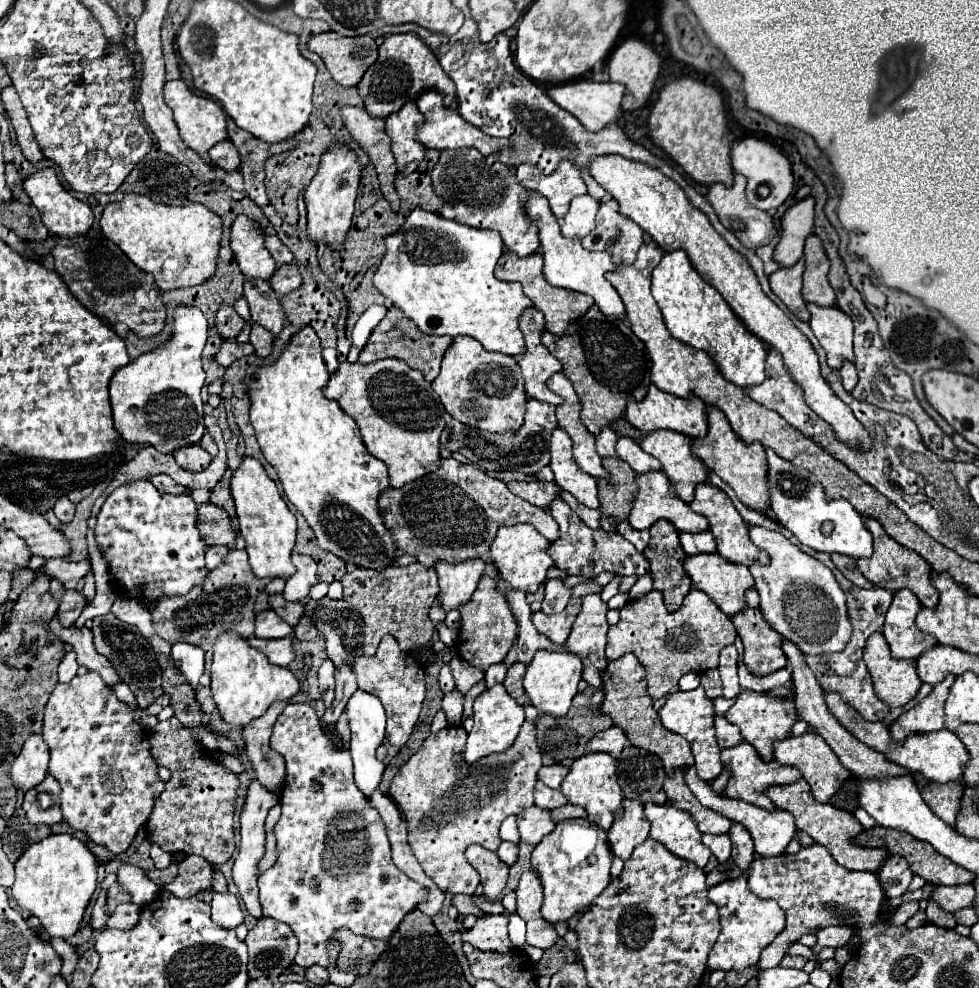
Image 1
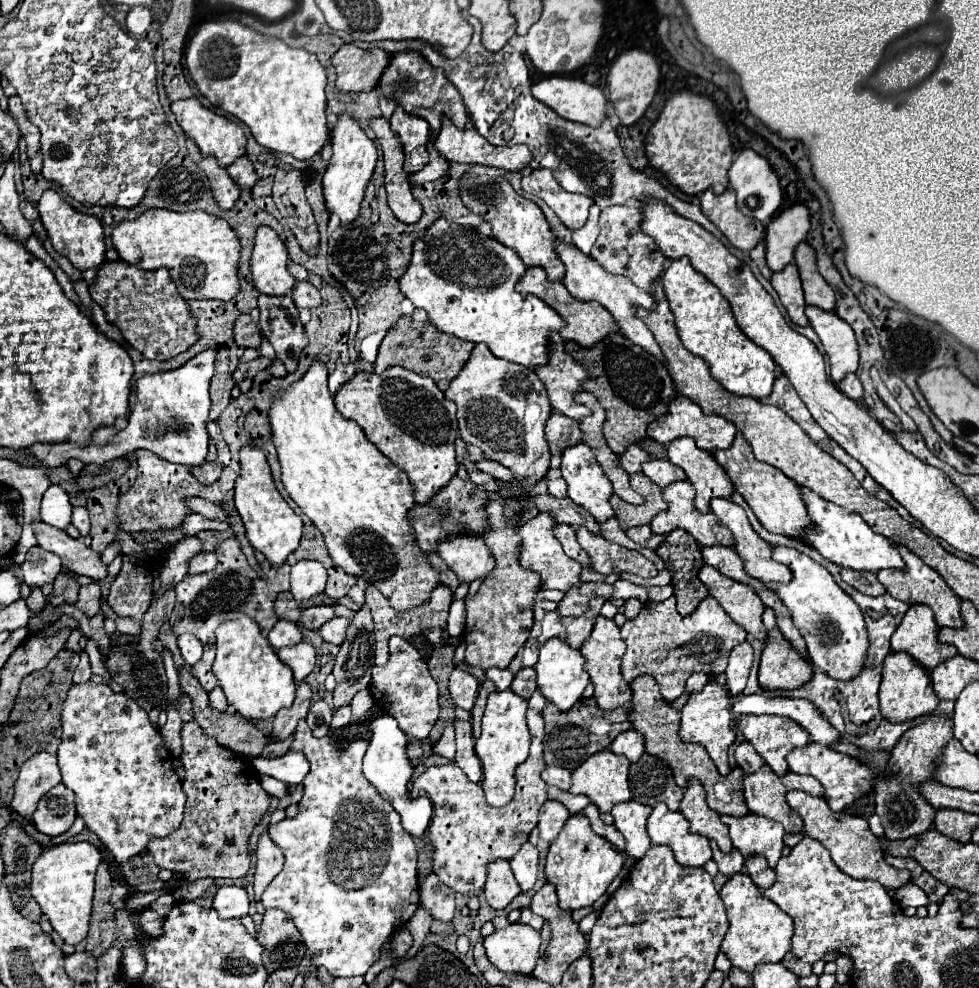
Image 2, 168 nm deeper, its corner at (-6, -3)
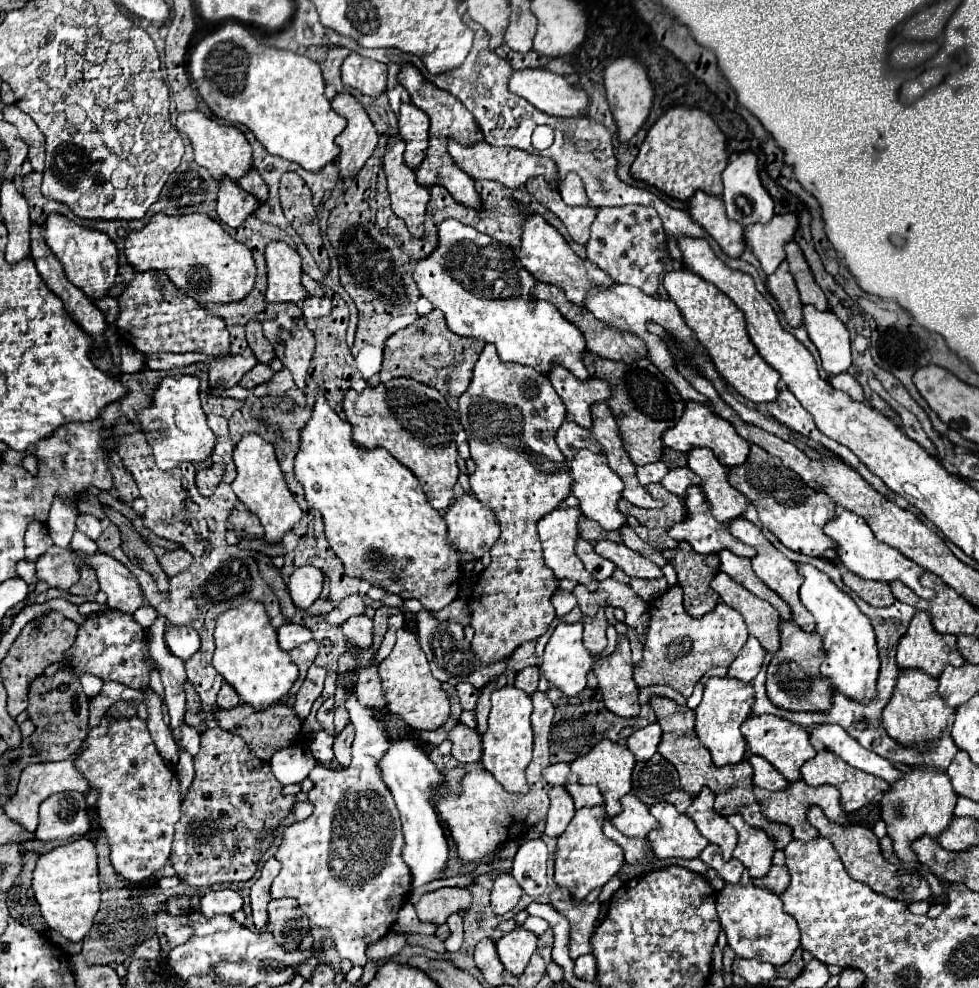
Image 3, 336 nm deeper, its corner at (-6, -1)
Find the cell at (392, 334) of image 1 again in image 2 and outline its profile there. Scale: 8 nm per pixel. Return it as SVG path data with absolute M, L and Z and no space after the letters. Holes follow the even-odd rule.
M415 310L409 316L401 316L397 324L387 332L379 346L379 354L375 360L375 372L381 374L389 366L403 366L407 370L413 370L417 374L429 376L435 380L435 384L445 390L453 376L463 368L465 358L469 358L473 344L467 340L457 340L455 336L437 332L437 328L431 328L425 310Z

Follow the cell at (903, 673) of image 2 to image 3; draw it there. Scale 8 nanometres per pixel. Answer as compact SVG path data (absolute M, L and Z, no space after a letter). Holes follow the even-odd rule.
M915 668L899 674L895 690L893 690L893 698L891 698L889 706L885 706L885 710L883 710L883 728L901 746L911 748L911 746L919 746L925 742L931 744L943 736L947 726L951 726L955 708L951 708L937 694L937 686L939 686L937 678L933 678L921 670L915 670Z

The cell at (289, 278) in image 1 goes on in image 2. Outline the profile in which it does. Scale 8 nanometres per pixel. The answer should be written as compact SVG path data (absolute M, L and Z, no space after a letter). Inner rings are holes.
M295 282L293 290L291 290L291 296L293 296L293 302L297 308L313 308L315 304L321 302L321 296L319 296L319 290L309 282Z

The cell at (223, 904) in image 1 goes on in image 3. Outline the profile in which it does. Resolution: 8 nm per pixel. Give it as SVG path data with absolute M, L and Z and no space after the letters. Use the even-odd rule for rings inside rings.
M213 890L205 896L201 896L199 900L199 912L205 918L213 918L217 914L233 914L237 910L241 910L243 906L243 898L239 896L239 892L235 890Z

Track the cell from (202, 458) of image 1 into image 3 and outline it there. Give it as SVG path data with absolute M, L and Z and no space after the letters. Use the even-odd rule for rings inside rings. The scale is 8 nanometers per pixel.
M213 464L211 468L205 468L205 470L199 470L197 472L197 488L203 496L211 496L217 488L217 484L221 482L221 476L225 472L225 466L223 464Z

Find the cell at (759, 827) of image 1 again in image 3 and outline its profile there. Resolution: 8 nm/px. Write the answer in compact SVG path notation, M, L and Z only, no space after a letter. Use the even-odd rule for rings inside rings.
M733 814L727 820L739 834L739 842L733 856L749 870L751 878L765 876L771 868L771 858L775 852L773 840L767 838L765 830L747 824L739 814Z

